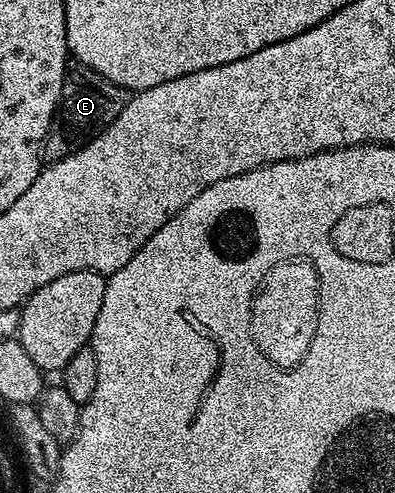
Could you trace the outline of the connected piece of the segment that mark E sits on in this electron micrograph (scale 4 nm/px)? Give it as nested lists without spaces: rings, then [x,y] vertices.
[[[73,65],[62,84],[60,103],[56,105],[56,115],[52,117],[52,126],[42,147],[43,157],[48,162],[56,162],[86,145],[116,119],[122,108],[126,108],[129,97],[129,91],[106,80],[88,66]]]

